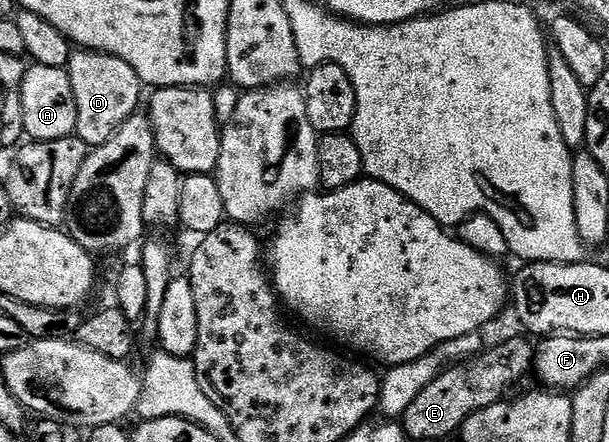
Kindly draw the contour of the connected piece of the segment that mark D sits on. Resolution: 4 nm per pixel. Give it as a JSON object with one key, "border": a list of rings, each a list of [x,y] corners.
{"border":[[[89,50],[75,51],[65,70],[70,76],[70,93],[74,99],[76,114],[74,131],[77,139],[91,149],[98,148],[108,142],[108,138],[112,138],[112,134],[125,120],[139,111],[138,76],[123,60]]]}

